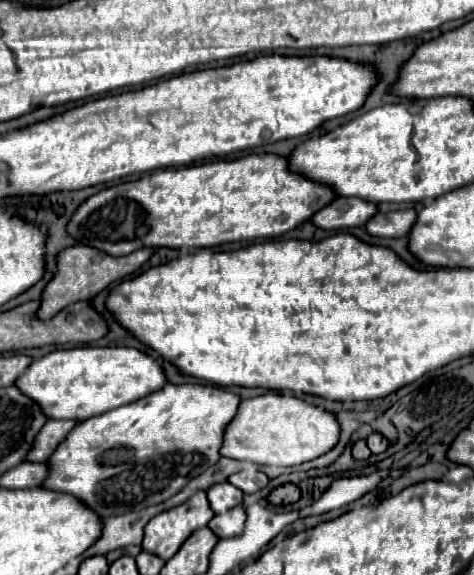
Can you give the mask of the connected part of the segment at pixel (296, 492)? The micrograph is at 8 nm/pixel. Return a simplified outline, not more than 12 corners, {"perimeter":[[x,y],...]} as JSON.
{"perimeter":[[282,484],[270,492],[270,504],[292,504],[300,498],[296,484]]}

